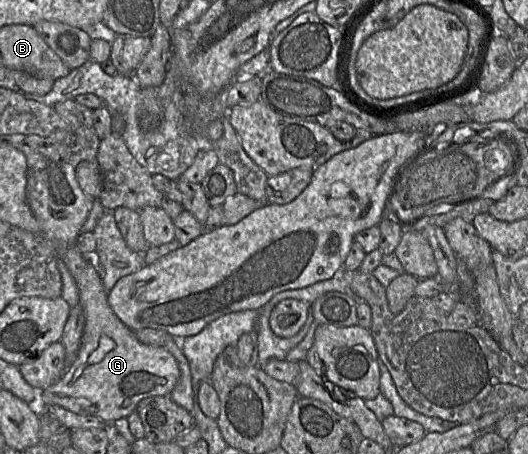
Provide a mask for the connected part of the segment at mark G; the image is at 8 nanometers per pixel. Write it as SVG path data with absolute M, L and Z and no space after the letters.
M53 242L59 259L64 262L77 284L85 326L75 360L66 367L55 384L40 391L42 401L111 424L131 415L145 398L170 395L180 378L175 357L163 347L140 342L134 331L116 316L108 304L99 273L75 244Z

